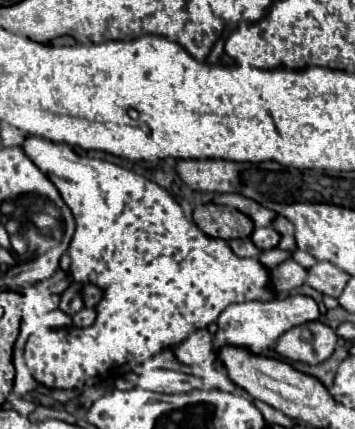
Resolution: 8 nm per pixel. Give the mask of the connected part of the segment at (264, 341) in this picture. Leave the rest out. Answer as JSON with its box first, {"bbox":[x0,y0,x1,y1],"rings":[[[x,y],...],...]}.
{"bbox":[215,294,319,354],"rings":[[[293,294],[283,300],[253,300],[253,302],[241,302],[227,306],[221,316],[217,318],[217,338],[215,338],[215,350],[219,350],[225,344],[233,346],[245,346],[253,354],[261,354],[265,348],[269,348],[281,334],[291,330],[293,326],[301,326],[307,322],[319,320],[319,306],[311,296]]]}

